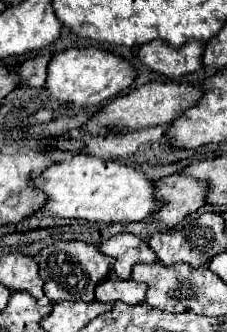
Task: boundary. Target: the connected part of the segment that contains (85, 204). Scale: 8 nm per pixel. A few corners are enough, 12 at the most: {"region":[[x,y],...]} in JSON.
{"region":[[83,153],[31,179],[37,217],[131,223],[159,207],[153,181]]}

